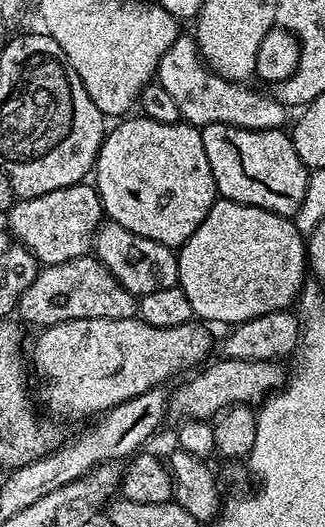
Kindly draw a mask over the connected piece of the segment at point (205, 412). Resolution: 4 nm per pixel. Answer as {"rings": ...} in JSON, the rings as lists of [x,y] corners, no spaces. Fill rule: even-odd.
{"rings":[[[229,358],[218,360],[216,364],[207,363],[201,371],[194,374],[199,376],[194,376],[187,384],[180,385],[176,390],[173,389],[170,398],[173,415],[175,412],[178,418],[210,420],[235,406],[250,406],[253,405],[253,400],[261,401],[267,394],[281,389],[288,380],[288,372],[285,372],[282,369],[283,365],[276,360],[231,360]]]}

